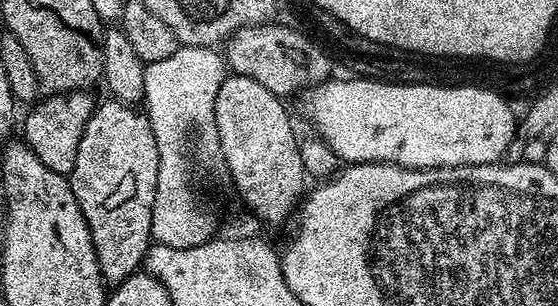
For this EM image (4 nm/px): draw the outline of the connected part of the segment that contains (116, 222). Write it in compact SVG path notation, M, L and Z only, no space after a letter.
M101 101L97 105L96 111L90 116L82 132L70 181L74 196L82 208L82 216L90 228L100 274L109 287L115 288L143 267L146 252L154 242L152 205L158 184L158 144L154 140L154 132L152 125L148 123L147 113L126 102L107 101Z

